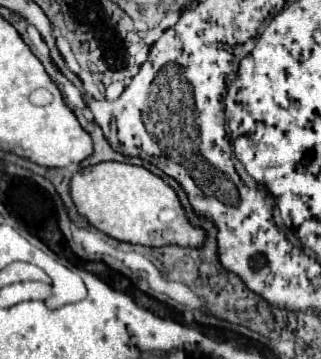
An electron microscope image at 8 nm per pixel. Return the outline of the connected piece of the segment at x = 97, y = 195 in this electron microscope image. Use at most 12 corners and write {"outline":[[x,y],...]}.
{"outline":[[114,161],[72,177],[78,213],[112,239],[198,249],[176,191]]}

